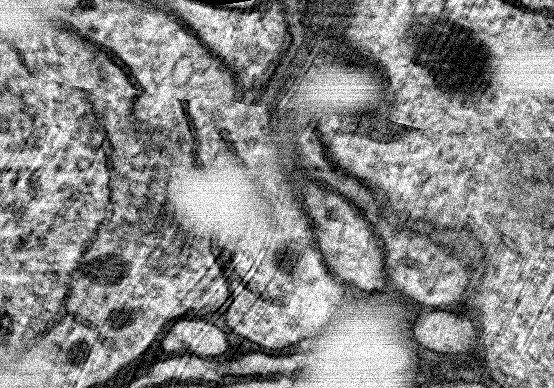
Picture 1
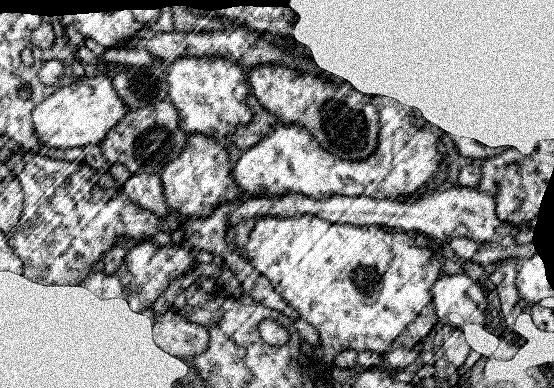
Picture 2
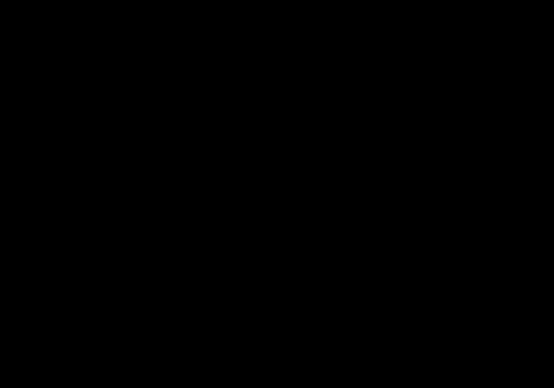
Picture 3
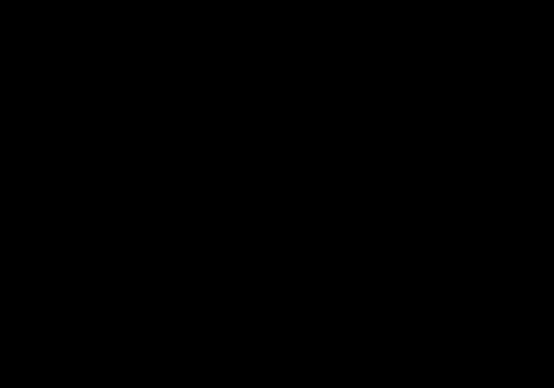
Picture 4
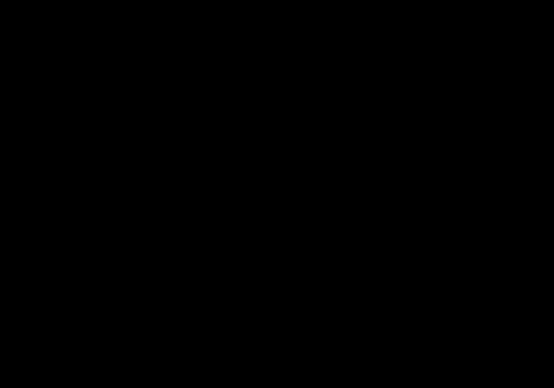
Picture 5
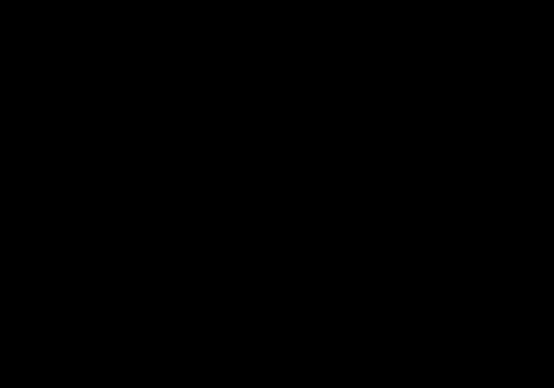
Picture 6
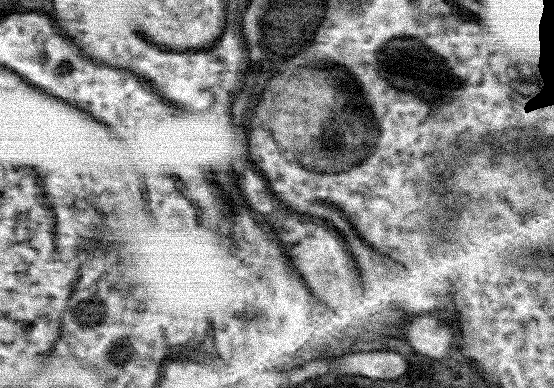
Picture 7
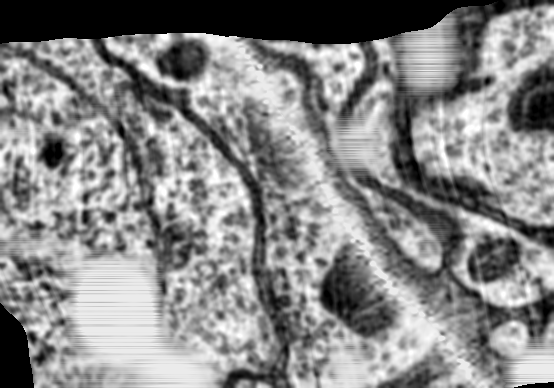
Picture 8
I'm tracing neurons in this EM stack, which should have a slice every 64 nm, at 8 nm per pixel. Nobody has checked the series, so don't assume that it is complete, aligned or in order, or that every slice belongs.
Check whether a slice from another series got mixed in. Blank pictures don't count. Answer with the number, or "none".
2

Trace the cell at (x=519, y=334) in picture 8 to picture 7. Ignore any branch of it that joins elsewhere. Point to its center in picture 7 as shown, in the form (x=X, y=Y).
(x=428, y=335)

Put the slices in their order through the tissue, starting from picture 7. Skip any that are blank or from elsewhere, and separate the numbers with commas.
7, 1, 8

